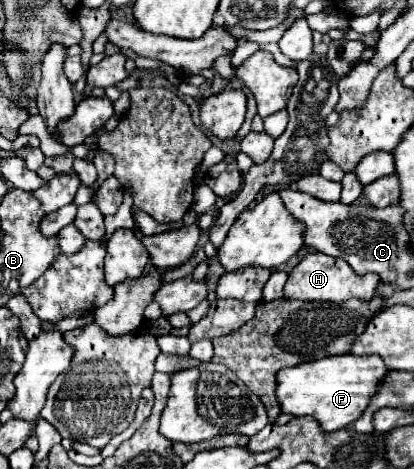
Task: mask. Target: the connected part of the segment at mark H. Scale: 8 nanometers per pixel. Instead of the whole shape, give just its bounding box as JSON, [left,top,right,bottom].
[285,253,379,303]

